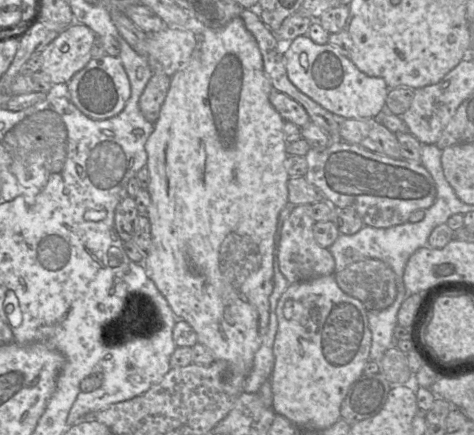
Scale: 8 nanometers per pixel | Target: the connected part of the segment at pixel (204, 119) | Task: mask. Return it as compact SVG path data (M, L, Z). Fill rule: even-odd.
M240 17L231 20L220 29L201 28L197 32L197 43L186 67L171 76L167 96L161 106L154 130L148 137L145 150L150 181L147 190L151 197L147 217L151 225L151 245L145 253L143 266L146 275L167 300L177 319L185 320L196 332L197 342L203 344L215 360L226 360L235 364L245 378L253 365L269 323L269 297L274 286L275 233L280 212L289 205L289 174L285 168L287 141L284 123L278 111L270 103L273 90L264 71L262 54L254 36L247 30Z

